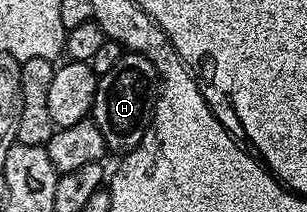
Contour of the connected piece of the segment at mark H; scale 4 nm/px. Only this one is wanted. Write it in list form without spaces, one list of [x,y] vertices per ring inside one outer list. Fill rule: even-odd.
[[[127,52],[97,82],[97,94],[91,107],[90,119],[101,130],[108,149],[112,153],[132,152],[145,138],[145,130],[151,124],[151,111],[155,108],[157,77],[153,62],[136,52]]]

